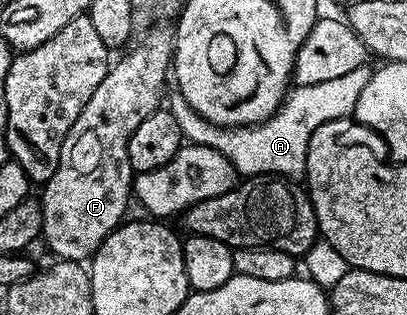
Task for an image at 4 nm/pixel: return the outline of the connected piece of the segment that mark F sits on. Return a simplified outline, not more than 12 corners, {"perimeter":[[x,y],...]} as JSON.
{"perimeter":[[175,29],[112,62],[42,184],[42,242],[90,260],[133,199]]}

